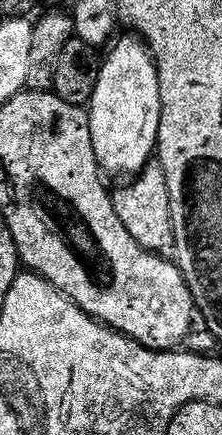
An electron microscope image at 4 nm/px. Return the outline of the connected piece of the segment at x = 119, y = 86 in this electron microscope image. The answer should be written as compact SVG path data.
M127 35L128 37L117 36L115 40L111 42L112 50L108 53L108 58L105 56L100 62L100 70L98 71L98 79L96 80L96 86L92 92L92 97L88 101L86 106L86 112L88 114L88 126L90 127L90 143L94 143L94 155L96 161L100 164L101 170L105 174L108 173L128 173L124 175L135 175L149 164L150 158L153 156L156 148L156 136L158 135L158 119L160 118L160 96L158 95L158 75L156 74L156 64L152 61L152 54L148 52L143 41L135 35Z

